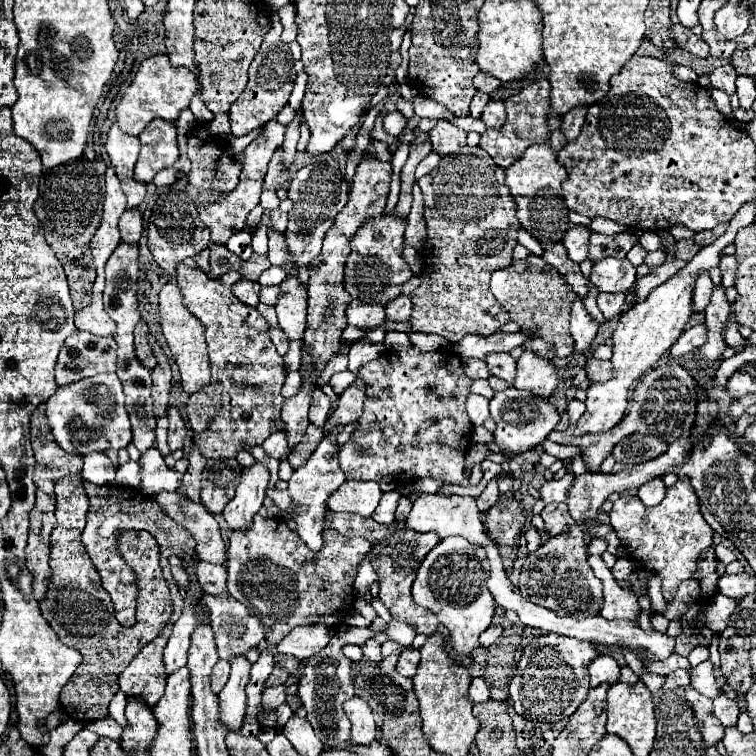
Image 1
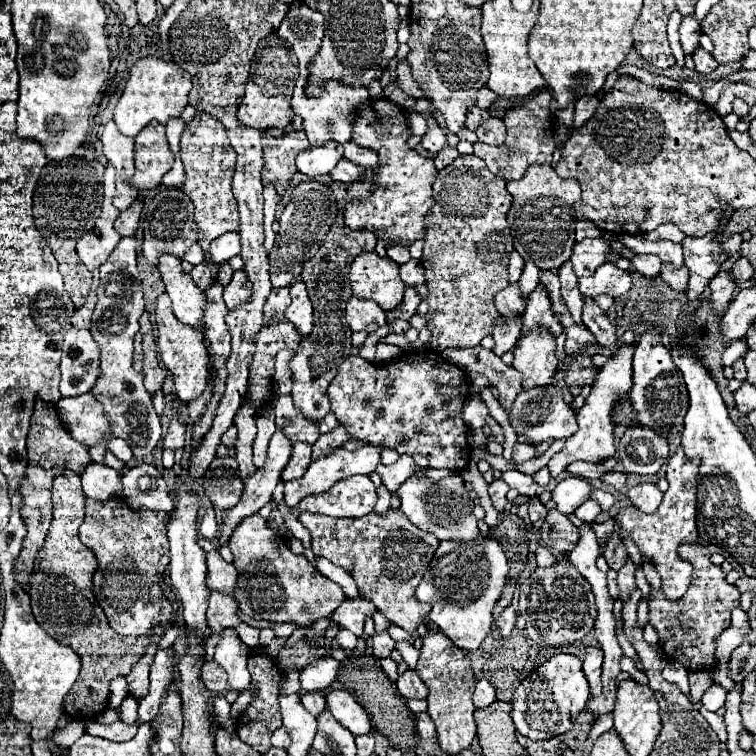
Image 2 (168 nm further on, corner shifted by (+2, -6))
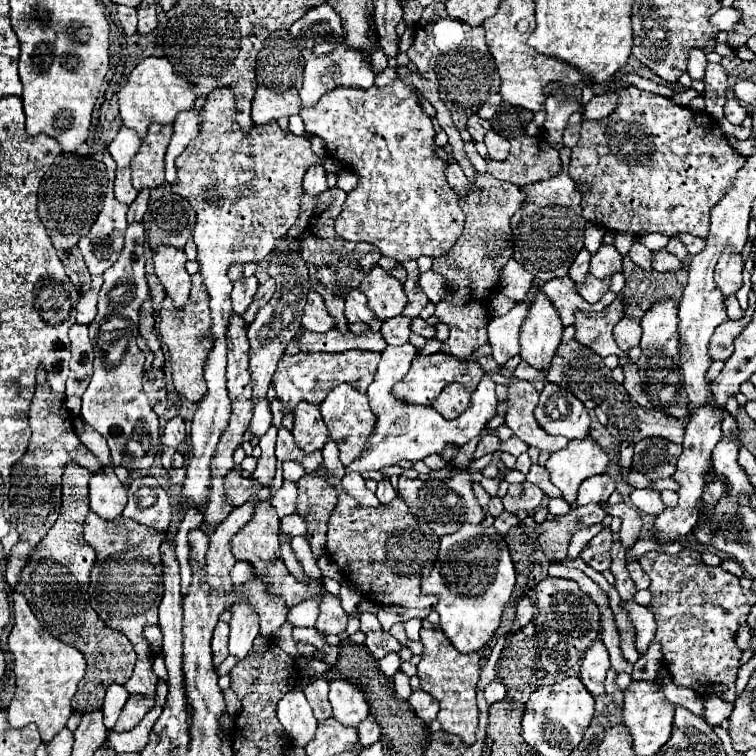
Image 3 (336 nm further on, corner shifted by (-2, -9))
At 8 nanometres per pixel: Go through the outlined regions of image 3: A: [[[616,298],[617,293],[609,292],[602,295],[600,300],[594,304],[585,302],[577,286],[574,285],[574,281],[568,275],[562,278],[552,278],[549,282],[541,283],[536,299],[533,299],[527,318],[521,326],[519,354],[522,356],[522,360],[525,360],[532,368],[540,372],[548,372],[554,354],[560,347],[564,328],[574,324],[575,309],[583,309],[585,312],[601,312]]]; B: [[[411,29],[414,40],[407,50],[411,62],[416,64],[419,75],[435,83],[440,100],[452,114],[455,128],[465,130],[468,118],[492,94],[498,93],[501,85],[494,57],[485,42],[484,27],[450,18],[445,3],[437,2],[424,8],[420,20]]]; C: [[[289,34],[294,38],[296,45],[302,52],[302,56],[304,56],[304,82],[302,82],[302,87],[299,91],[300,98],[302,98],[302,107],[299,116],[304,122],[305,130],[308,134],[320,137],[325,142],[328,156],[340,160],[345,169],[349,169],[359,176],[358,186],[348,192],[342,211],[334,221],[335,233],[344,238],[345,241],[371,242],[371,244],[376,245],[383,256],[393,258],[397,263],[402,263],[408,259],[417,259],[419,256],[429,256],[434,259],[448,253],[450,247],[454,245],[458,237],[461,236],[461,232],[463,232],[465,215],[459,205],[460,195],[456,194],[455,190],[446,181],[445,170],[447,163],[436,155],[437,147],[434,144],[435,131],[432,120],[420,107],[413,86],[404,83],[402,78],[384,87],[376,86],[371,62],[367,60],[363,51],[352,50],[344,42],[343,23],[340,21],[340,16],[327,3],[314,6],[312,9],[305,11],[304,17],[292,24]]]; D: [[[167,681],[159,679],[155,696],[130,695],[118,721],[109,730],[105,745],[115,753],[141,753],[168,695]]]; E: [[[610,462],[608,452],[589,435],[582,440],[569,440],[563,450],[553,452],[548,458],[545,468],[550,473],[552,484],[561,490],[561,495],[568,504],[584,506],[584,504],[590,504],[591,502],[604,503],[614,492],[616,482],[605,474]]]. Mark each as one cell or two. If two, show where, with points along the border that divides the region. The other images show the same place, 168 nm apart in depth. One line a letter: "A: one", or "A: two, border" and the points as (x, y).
A: two, border (539, 291), (555, 309), (564, 327)
B: one
C: two, border (374, 84), (366, 88), (337, 85), (326, 92), (313, 106), (302, 107)
D: two, border (155, 696), (153, 705), (130, 730), (112, 730)
E: two, border (604, 473), (586, 477), (579, 484), (575, 499), (572, 502), (573, 504)

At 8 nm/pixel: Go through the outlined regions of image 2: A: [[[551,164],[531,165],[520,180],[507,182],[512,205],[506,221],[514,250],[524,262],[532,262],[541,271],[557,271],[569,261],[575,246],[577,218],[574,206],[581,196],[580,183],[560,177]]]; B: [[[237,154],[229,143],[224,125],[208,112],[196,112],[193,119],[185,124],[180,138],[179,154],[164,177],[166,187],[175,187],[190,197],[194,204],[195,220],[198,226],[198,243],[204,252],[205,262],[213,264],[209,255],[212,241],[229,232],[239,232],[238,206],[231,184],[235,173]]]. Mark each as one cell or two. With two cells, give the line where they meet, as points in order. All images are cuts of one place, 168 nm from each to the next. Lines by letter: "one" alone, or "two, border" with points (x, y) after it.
A: one
B: two, border (178, 157), (184, 174), (184, 180), (178, 187)

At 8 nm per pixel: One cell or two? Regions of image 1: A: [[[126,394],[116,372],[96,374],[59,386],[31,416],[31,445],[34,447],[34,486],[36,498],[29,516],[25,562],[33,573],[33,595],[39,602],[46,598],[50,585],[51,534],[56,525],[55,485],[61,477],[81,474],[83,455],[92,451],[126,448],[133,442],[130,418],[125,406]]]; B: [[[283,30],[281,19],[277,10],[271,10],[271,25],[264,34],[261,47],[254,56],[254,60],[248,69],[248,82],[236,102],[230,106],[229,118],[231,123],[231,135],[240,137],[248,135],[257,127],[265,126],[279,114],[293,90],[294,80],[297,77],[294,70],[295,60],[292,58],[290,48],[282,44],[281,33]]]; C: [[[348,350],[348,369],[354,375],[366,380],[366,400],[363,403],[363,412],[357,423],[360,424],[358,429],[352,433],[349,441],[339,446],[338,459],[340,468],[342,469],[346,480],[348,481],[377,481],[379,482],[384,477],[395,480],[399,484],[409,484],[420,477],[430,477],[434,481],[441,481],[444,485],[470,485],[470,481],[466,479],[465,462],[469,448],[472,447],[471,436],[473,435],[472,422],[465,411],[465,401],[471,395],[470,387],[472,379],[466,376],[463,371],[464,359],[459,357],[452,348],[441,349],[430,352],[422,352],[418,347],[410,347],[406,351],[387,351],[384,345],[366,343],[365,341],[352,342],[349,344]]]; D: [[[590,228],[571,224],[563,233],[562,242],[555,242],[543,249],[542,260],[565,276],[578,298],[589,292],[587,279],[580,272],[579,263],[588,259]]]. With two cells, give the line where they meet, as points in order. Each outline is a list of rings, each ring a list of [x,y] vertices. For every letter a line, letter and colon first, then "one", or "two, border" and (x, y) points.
A: two, border (45, 403), (44, 412), (52, 439), (59, 448), (82, 456)
B: one
C: two, border (386, 351), (365, 364), (359, 370), (359, 375)
D: two, border (562, 242), (567, 256), (578, 264)

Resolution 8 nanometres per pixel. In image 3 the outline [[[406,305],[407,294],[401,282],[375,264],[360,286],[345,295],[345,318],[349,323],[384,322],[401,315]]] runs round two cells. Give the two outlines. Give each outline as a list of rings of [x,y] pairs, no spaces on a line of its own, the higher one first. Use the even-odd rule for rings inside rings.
[[[378,264],[362,278],[357,290],[366,295],[369,309],[382,322],[401,315],[407,305],[407,294],[401,282]]]
[[[351,290],[345,295],[345,318],[348,322],[370,324],[378,320],[376,314],[368,307],[368,298],[360,290]]]

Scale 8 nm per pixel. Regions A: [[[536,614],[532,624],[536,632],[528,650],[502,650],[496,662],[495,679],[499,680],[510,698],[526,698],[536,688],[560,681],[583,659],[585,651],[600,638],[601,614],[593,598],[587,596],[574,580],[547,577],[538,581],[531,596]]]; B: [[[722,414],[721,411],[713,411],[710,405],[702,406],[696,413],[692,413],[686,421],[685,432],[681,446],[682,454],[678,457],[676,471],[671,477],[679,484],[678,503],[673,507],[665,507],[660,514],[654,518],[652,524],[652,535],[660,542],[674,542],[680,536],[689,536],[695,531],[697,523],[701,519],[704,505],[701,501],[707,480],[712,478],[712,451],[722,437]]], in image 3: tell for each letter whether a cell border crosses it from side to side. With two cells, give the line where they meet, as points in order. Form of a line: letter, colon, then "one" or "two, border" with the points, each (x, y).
A: one
B: one

